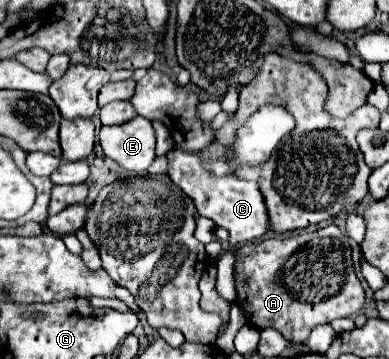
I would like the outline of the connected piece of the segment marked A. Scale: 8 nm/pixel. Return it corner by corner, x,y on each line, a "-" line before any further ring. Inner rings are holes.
326,226
322,230
316,230
316,232
302,232
302,234
296,234
292,238
286,238
286,240
262,240
262,242
250,242
250,244
244,244
242,248
238,248
234,252
234,282
236,282
236,292
238,292
238,306
244,310
244,316
246,320
256,326
256,328
276,328
286,340
292,340
292,342
306,342
308,340
308,334
312,332
314,326
318,324
328,324
332,322
334,318
344,318
344,316
352,316
352,314
358,314
364,306
364,288
360,284
360,280
356,278
356,272
354,272
354,264
352,264
352,252
350,252
350,242
348,242
348,236
338,228
338,226

